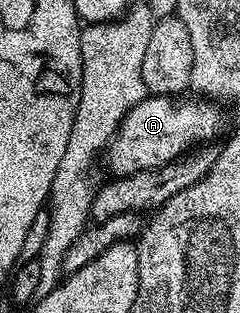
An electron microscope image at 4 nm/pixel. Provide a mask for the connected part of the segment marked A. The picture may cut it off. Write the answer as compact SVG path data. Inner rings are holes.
M146 96L128 112L105 149L105 160L107 158L112 175L156 170L170 162L180 161L184 155L196 149L194 146L198 142L207 142L218 136L223 126L223 114L215 107L218 105L211 100L187 97L176 100L171 96Z

